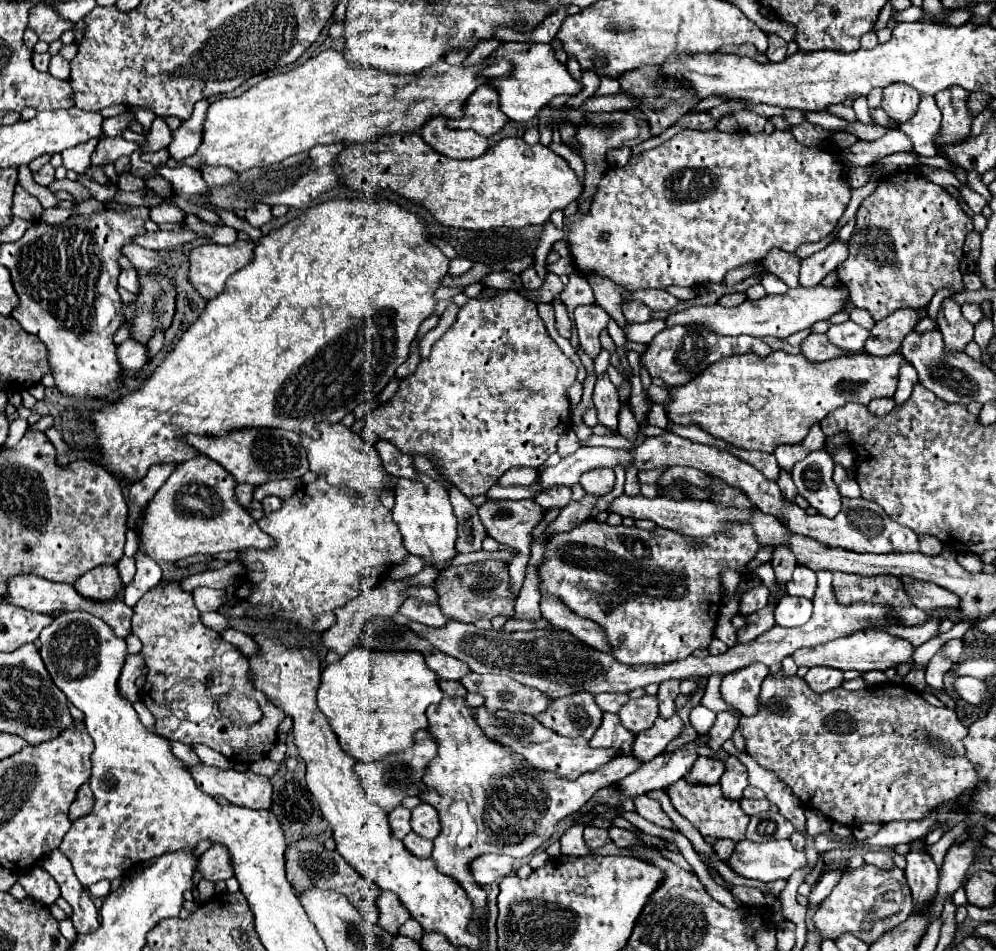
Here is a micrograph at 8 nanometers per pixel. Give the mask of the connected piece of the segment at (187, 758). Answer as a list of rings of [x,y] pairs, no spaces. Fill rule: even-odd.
[[[172,740],[170,746],[172,746],[172,752],[176,754],[176,758],[180,758],[182,762],[196,762],[198,764],[198,756],[194,754],[194,750],[190,746],[186,746],[186,744],[178,742],[178,740]]]

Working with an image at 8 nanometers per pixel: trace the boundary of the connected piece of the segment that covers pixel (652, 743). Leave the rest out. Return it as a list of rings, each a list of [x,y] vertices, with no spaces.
[[[680,694],[676,698],[676,714],[672,718],[658,718],[652,728],[648,728],[636,736],[636,742],[632,748],[636,758],[648,762],[654,756],[662,754],[672,740],[682,736],[684,722],[680,718],[680,710],[692,700],[692,696],[694,694]]]

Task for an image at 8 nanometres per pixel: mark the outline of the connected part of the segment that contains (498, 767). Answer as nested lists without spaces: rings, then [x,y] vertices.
[[[444,696],[438,706],[428,708],[428,722],[428,730],[438,740],[438,756],[426,768],[426,792],[420,794],[420,800],[438,810],[442,826],[434,838],[432,860],[436,868],[452,876],[472,900],[476,916],[470,924],[472,934],[484,932],[480,920],[488,914],[488,890],[474,882],[470,868],[478,856],[484,852],[518,852],[518,858],[530,856],[550,840],[554,826],[562,818],[578,812],[596,790],[620,782],[620,778],[626,778],[644,764],[636,762],[632,754],[618,754],[612,762],[600,766],[600,770],[582,774],[578,780],[564,780],[534,770],[516,752],[486,738],[476,726],[474,710],[466,706],[464,698]]]

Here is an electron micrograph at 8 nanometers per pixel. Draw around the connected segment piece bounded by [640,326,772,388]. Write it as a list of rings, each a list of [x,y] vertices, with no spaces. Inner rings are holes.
[[[674,326],[674,328],[664,328],[660,334],[654,336],[654,340],[648,344],[648,350],[642,354],[642,368],[650,372],[652,378],[662,378],[668,388],[672,386],[684,386],[684,382],[690,382],[696,378],[696,374],[702,374],[708,366],[716,364],[720,358],[728,358],[734,354],[746,354],[754,352],[758,356],[768,356],[772,348],[752,336],[716,336],[710,330],[704,330],[700,326]]]

